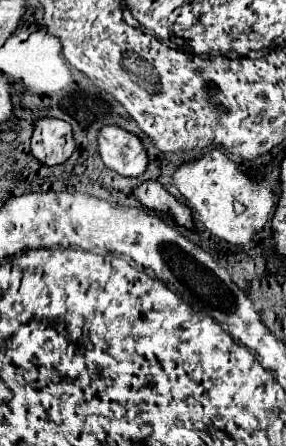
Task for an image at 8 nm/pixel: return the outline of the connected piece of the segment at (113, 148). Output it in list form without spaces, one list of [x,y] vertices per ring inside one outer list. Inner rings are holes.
[[[105,126],[99,132],[99,152],[109,170],[127,178],[141,176],[149,164],[141,140],[117,126]]]

